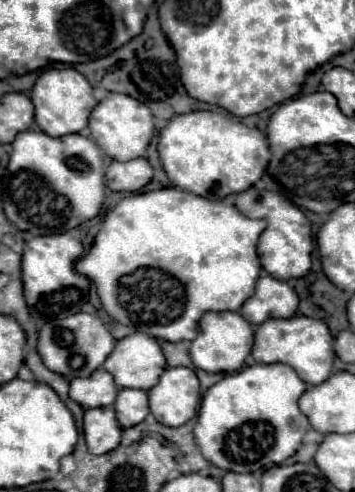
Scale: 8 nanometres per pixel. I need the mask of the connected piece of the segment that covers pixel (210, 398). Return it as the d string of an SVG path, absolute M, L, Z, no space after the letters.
M255 363L243 367L237 373L225 375L219 383L215 383L205 391L201 401L201 409L193 433L203 457L213 465L235 473L255 473L271 467L271 463L275 465L283 463L299 449L303 435L309 431L309 421L297 405L303 391L305 391L305 383L299 379L295 369L283 363L273 363L273 365Z

